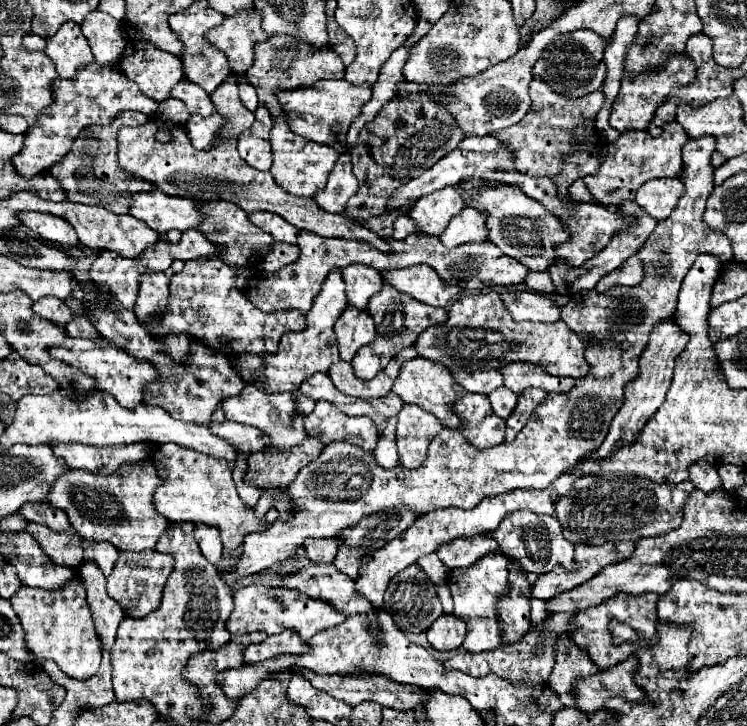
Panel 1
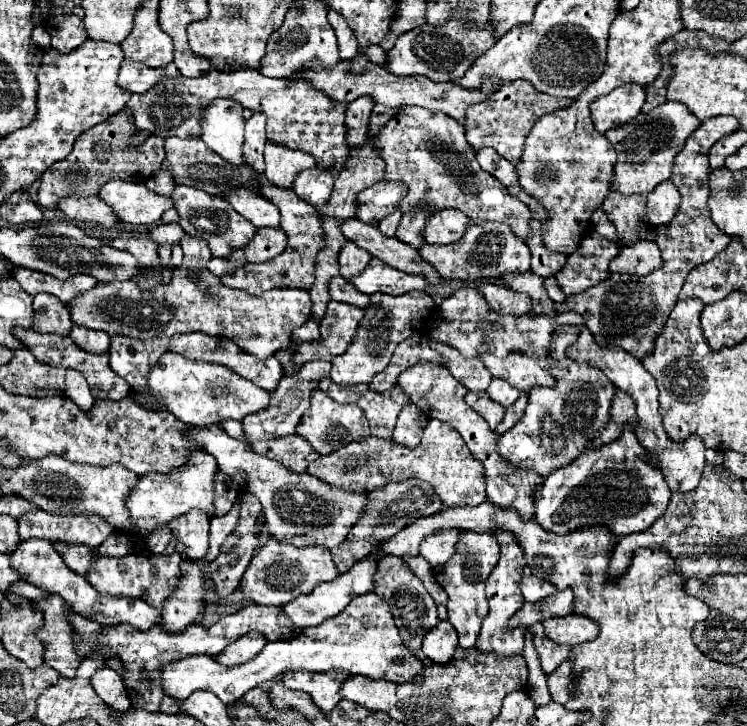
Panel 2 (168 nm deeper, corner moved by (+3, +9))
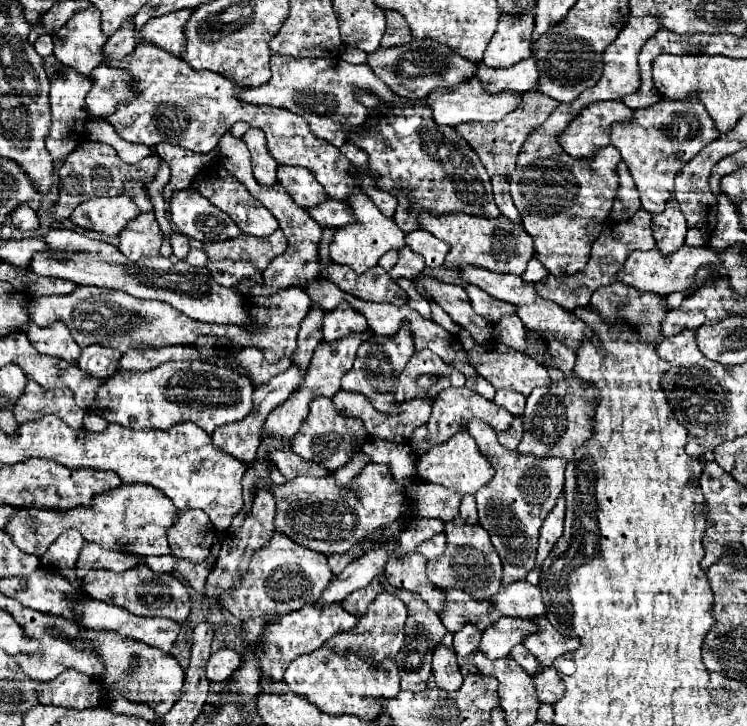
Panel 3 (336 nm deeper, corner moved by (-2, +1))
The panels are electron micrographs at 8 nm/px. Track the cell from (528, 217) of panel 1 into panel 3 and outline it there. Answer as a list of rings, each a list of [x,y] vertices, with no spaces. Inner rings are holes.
[[[361,94],[361,104],[369,110],[371,118],[365,126],[353,128],[347,142],[363,148],[369,156],[369,168],[377,172],[377,184],[381,190],[397,196],[399,206],[393,216],[403,232],[419,228],[419,212],[429,210],[433,214],[465,212],[483,218],[497,218],[497,210],[491,194],[491,182],[485,166],[471,150],[471,146],[457,136],[449,126],[439,126],[431,120],[431,108],[427,106],[385,106],[373,94]]]

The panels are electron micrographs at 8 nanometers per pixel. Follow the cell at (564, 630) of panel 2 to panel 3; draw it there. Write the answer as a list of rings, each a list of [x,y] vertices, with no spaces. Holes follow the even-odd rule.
[[[545,616],[531,618],[533,624],[537,626],[537,632],[525,636],[523,646],[539,660],[541,666],[553,666],[553,660],[559,658],[561,654],[573,652],[579,648],[577,638],[565,638],[561,636]]]

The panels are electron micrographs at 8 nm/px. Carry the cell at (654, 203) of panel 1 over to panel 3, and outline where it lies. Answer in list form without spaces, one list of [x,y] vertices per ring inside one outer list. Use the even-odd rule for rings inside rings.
[[[675,200],[667,204],[665,212],[653,216],[651,228],[653,228],[653,236],[659,252],[671,254],[683,246],[685,234],[687,234],[687,222]]]

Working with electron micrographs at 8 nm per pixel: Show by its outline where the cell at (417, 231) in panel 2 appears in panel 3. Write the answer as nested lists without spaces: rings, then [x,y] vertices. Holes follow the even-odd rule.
[[[405,246],[399,252],[399,262],[389,270],[389,276],[391,280],[399,280],[399,278],[415,280],[423,268],[425,268],[425,262],[421,260],[421,256]]]

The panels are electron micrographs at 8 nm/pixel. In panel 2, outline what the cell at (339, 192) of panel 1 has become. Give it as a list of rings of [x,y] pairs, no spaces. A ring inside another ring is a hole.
[[[304,170],[296,176],[292,190],[306,200],[310,206],[320,208],[324,206],[324,202],[328,202],[330,194],[332,194],[332,186],[334,186],[334,174],[330,170]]]

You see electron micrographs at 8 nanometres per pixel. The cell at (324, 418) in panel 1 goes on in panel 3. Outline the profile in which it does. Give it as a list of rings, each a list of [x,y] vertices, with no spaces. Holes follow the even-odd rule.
[[[320,396],[313,398],[313,402],[309,404],[309,418],[305,418],[305,422],[301,424],[301,430],[297,432],[297,438],[293,438],[291,450],[297,456],[301,456],[303,460],[323,464],[329,472],[333,472],[333,470],[337,470],[337,468],[341,468],[341,466],[347,464],[347,458],[349,458],[349,442],[353,438],[357,438],[357,436],[367,440],[363,422],[361,420],[355,420],[355,418],[341,416],[335,410],[331,398]]]

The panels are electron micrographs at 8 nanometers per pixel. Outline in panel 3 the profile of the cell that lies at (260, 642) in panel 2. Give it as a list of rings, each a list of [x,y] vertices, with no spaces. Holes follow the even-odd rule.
[[[221,648],[215,654],[211,654],[211,658],[207,660],[205,676],[209,678],[209,682],[225,682],[237,670],[239,662],[241,662],[241,656],[235,650]]]

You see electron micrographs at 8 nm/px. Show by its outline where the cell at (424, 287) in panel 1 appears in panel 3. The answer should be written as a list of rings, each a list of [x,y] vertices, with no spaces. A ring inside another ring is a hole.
[[[331,262],[329,266],[321,266],[321,276],[337,284],[347,294],[367,302],[389,302],[389,304],[405,304],[407,294],[393,282],[387,272],[381,266],[375,266],[373,270],[367,270],[365,276],[357,274],[355,270],[349,270],[347,266],[339,266]]]

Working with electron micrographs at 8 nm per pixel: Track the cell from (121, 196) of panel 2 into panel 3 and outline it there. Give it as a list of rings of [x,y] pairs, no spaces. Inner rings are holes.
[[[119,194],[115,198],[91,198],[79,204],[71,214],[71,222],[85,230],[117,236],[137,216],[137,204],[127,194]]]

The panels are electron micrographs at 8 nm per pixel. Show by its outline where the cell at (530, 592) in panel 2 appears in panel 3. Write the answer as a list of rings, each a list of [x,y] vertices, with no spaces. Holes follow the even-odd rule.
[[[521,580],[521,582],[513,582],[509,586],[501,586],[501,590],[493,598],[485,598],[485,600],[471,598],[467,592],[463,592],[459,588],[445,588],[445,610],[441,610],[439,618],[441,618],[443,626],[451,634],[455,634],[465,624],[473,624],[483,632],[503,616],[535,618],[535,616],[541,616],[541,614],[545,614],[545,606],[543,606],[543,600],[541,600],[541,590],[533,584],[529,584],[527,580]]]

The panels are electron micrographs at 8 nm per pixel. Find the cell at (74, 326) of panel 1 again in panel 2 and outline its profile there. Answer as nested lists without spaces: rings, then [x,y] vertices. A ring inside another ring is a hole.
[[[72,326],[70,338],[84,350],[94,352],[94,354],[102,354],[108,352],[110,346],[110,336],[100,332],[100,330],[88,330],[86,326]]]

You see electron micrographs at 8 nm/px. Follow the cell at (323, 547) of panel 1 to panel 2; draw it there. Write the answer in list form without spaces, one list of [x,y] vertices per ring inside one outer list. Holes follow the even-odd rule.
[[[218,424],[216,426],[186,426],[186,438],[192,438],[202,446],[204,452],[212,454],[218,460],[220,472],[230,476],[240,490],[254,494],[264,512],[266,528],[280,542],[292,546],[338,546],[346,536],[352,524],[356,524],[364,508],[364,492],[344,492],[332,488],[310,474],[298,474],[288,470],[284,464],[270,460],[262,454],[256,454],[246,442],[230,438]]]

